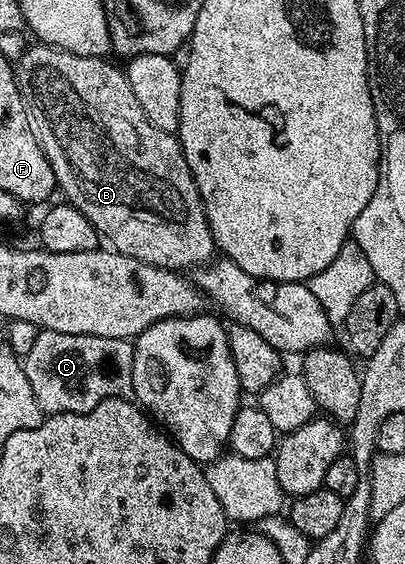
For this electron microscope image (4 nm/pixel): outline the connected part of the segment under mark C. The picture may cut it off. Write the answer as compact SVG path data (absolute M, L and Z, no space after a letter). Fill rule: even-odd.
M40 331L33 348L22 357L25 378L29 378L29 386L33 386L33 398L37 398L37 406L41 406L44 414L56 412L88 412L103 400L114 396L134 397L133 390L133 350L131 340L121 338L101 338L85 334L57 334Z

